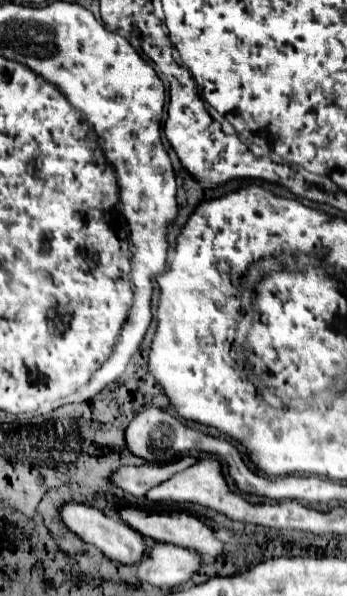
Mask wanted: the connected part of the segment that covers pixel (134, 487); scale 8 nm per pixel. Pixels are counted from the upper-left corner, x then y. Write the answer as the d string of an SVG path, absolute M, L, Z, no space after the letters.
M183 456L183 458L177 458L175 462L169 462L169 464L163 464L163 466L157 466L157 464L121 466L111 476L111 480L113 480L113 484L117 484L119 488L123 488L125 492L129 492L133 496L145 496L147 490L151 490L159 482L165 482L167 478L185 470L187 466L193 466L195 462L199 462L199 458Z

